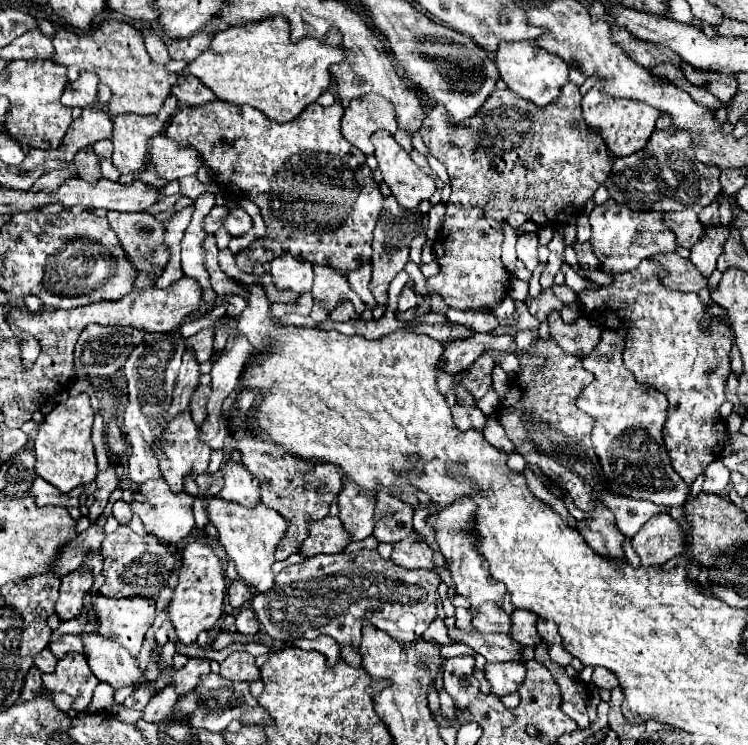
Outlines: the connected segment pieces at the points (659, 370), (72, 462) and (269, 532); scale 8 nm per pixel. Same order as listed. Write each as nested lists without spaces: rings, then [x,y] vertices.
[[[644,259],[638,271],[616,275],[614,283],[608,287],[600,287],[596,291],[582,291],[578,293],[584,317],[592,319],[602,329],[624,329],[628,333],[626,347],[624,347],[624,367],[630,369],[638,383],[648,385],[668,399],[668,419],[664,425],[664,443],[668,455],[672,459],[672,467],[676,473],[692,485],[704,469],[720,457],[720,451],[726,445],[728,429],[726,423],[720,419],[720,405],[726,401],[724,385],[730,375],[730,347],[732,347],[732,331],[718,319],[710,319],[708,329],[700,327],[700,319],[708,315],[708,307],[700,301],[696,293],[680,293],[670,291],[660,283],[660,277],[666,275],[662,265]]]
[[[86,393],[78,397],[70,397],[64,403],[58,403],[40,423],[40,429],[34,439],[34,455],[36,455],[36,473],[58,487],[62,493],[72,491],[78,485],[90,485],[96,475],[96,455],[90,439],[94,413],[90,409],[90,399]]]
[[[202,495],[200,499],[208,501],[208,519],[218,529],[218,539],[224,545],[230,559],[234,561],[238,577],[260,593],[268,591],[274,585],[274,573],[272,573],[274,551],[280,539],[284,537],[284,531],[288,531],[288,521],[284,521],[284,517],[278,511],[268,509],[266,505],[246,509],[242,505],[234,505],[218,497]]]

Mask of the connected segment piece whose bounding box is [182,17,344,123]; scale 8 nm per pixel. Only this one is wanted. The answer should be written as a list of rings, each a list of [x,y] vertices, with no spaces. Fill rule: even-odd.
[[[266,17],[256,25],[218,31],[210,41],[208,51],[190,61],[182,69],[182,75],[198,77],[218,99],[234,105],[250,105],[276,123],[288,123],[328,89],[328,67],[344,57],[340,39],[342,35],[332,29],[324,39],[292,43],[286,19]]]

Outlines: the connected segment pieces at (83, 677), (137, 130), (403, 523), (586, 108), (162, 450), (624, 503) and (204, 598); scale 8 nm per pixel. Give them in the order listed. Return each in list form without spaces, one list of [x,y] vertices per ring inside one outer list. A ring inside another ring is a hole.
[[[66,653],[58,663],[56,671],[50,675],[42,675],[44,687],[52,691],[64,691],[74,697],[74,711],[84,711],[90,701],[92,693],[98,685],[96,677],[88,669],[88,661],[82,653]]]
[[[168,97],[160,113],[154,115],[122,115],[114,117],[114,131],[112,131],[112,143],[114,143],[114,155],[112,161],[120,175],[134,173],[142,169],[148,161],[148,145],[154,135],[158,135],[170,117],[174,115],[178,107],[176,97]]]
[[[376,491],[374,497],[374,537],[384,543],[404,539],[412,529],[412,507],[396,497],[390,497],[388,491]]]
[[[596,83],[584,97],[582,97],[582,117],[584,123],[588,125],[590,131],[600,133],[604,139],[606,147],[612,151],[614,157],[626,157],[642,149],[648,141],[648,137],[654,131],[656,119],[660,117],[660,111],[652,109],[650,105],[642,101],[632,101],[632,99],[608,99],[600,93],[600,85]]]
[[[186,409],[184,413],[180,413],[178,417],[174,417],[170,423],[168,423],[168,433],[162,433],[160,435],[160,441],[154,449],[158,461],[160,461],[160,471],[162,471],[162,477],[166,479],[166,483],[170,485],[172,493],[182,493],[184,491],[184,477],[188,475],[200,475],[200,473],[206,473],[208,469],[208,463],[210,463],[210,449],[198,441],[198,425],[192,421],[190,417],[190,411]]]
[[[538,339],[526,349],[518,361],[520,371],[514,375],[508,395],[498,403],[498,417],[506,431],[506,437],[516,445],[516,451],[528,461],[538,465],[548,479],[564,489],[582,511],[592,511],[594,501],[602,501],[616,517],[618,529],[626,537],[634,537],[636,531],[656,513],[668,513],[668,507],[658,507],[648,501],[636,501],[620,495],[610,495],[602,479],[602,467],[592,451],[590,431],[594,419],[576,407],[578,393],[592,383],[592,373],[582,367],[582,361],[562,351],[556,341]],[[546,435],[550,435],[548,447],[552,455],[546,455]]]
[[[192,541],[186,545],[182,553],[182,567],[178,569],[178,585],[172,593],[172,601],[168,605],[168,617],[176,627],[178,639],[184,645],[196,643],[200,631],[210,631],[218,617],[222,615],[222,601],[226,591],[226,577],[222,569],[222,561],[216,553],[212,553],[210,545]]]

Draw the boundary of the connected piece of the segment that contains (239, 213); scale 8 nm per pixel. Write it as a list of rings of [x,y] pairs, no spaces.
[[[240,207],[232,209],[232,211],[228,213],[226,221],[224,221],[224,229],[226,229],[230,235],[242,235],[242,233],[246,233],[250,227],[252,227],[250,215],[248,215],[244,209],[240,209]]]

